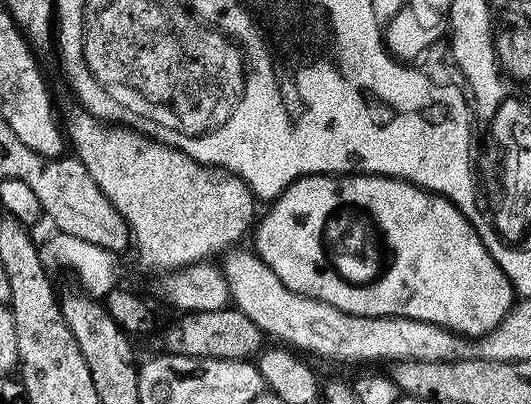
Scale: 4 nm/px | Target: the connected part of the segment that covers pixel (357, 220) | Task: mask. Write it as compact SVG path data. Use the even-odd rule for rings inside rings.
M307 174L296 178L281 195L272 199L270 206L273 207L262 218L260 215L255 226L255 234L257 230L256 253L270 266L271 271L279 276L279 280L287 288L305 297L326 302L337 309L342 309L343 312L353 313L355 316L382 318L391 314L398 318L414 318L446 326L448 330L456 330L457 333L466 336L488 334L509 315L509 311L515 305L513 286L499 268L499 264L495 264L495 260L487 252L483 240L479 240L475 228L470 224L468 218L463 216L463 212L459 212L459 208L454 202L449 201L448 198L444 198L439 193L425 190L421 186L405 182L401 178L389 178L385 174ZM332 218L333 226L337 229L337 239L334 240L333 247L329 250L328 258L325 255L325 225Z

